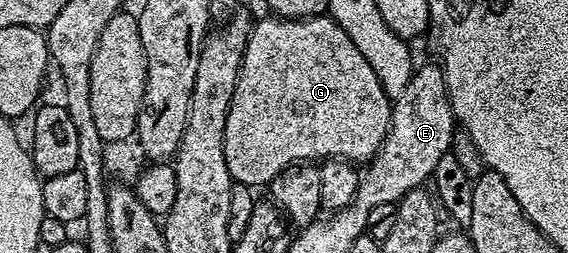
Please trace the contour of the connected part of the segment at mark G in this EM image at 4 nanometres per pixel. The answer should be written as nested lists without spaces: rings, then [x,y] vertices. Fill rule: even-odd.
[[[269,16],[253,23],[248,44],[244,52],[244,60],[240,68],[240,76],[236,80],[236,92],[232,92],[232,100],[228,108],[228,120],[224,124],[224,160],[228,164],[228,172],[234,182],[243,182],[248,187],[259,188],[270,184],[275,176],[294,163],[305,163],[307,160],[325,160],[327,158],[345,158],[355,164],[369,163],[370,159],[378,153],[386,133],[390,127],[390,107],[392,100],[384,92],[376,72],[372,72],[372,64],[364,60],[360,48],[348,40],[348,32],[340,28],[334,19],[329,16],[316,18],[280,18]]]

